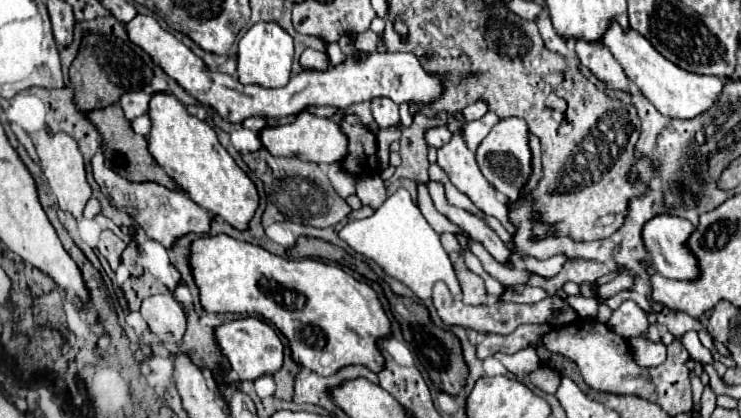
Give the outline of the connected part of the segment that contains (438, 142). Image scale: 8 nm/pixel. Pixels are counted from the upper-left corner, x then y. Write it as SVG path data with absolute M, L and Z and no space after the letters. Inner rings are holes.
M433 127L433 129L427 129L427 131L425 131L427 147L439 149L439 147L445 145L449 139L451 139L451 131L449 131L447 127Z

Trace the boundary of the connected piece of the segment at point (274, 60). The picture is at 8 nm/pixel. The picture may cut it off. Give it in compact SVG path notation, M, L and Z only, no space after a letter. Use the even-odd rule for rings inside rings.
M259 21L239 41L237 77L243 85L253 83L269 89L283 87L291 77L291 63L293 63L293 37L287 31L283 31L277 23Z

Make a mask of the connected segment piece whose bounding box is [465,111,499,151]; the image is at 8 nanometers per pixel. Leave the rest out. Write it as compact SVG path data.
M485 113L481 119L477 121L469 121L465 125L465 141L467 141L467 147L471 151L475 151L479 147L479 143L485 139L485 135L491 131L491 127L499 121L499 117L495 113Z

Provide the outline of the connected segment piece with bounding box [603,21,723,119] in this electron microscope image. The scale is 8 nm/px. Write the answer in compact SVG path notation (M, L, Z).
M611 21L607 31L603 33L603 43L611 51L611 55L619 61L625 75L645 93L645 97L667 117L693 119L699 113L707 111L719 97L723 89L723 81L719 77L703 77L695 73L687 73L685 69L673 65L661 53L653 49L653 45L639 35L635 29L623 29L619 23Z

